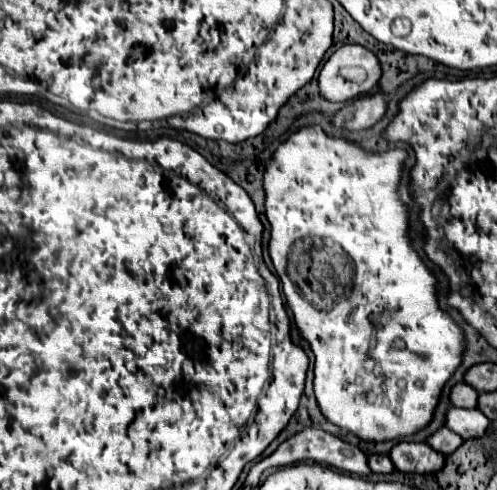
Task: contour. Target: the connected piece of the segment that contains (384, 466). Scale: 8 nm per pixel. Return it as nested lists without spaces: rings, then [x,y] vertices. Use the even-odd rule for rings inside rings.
[[[367,454],[367,464],[373,472],[383,472],[383,474],[389,474],[395,470],[395,466],[391,464],[391,460],[387,456],[381,456],[381,454]]]

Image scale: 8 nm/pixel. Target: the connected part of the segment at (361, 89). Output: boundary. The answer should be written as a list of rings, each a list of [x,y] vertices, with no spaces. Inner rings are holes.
[[[341,46],[335,50],[335,54],[323,64],[319,72],[319,94],[329,102],[349,102],[357,98],[359,94],[371,92],[381,78],[381,66],[373,52],[369,52],[365,46]]]

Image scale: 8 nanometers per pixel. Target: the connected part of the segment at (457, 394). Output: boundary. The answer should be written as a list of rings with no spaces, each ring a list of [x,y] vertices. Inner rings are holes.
[[[459,382],[451,388],[449,392],[449,400],[453,406],[457,408],[475,408],[477,406],[477,392],[465,384],[465,382]]]

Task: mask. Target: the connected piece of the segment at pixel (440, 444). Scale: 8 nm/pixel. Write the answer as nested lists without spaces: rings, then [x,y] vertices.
[[[439,428],[435,434],[431,434],[429,438],[427,438],[427,444],[433,448],[433,450],[437,450],[437,452],[441,452],[441,454],[451,454],[453,450],[457,450],[457,446],[461,446],[461,438],[457,436],[457,434],[453,434],[451,430],[447,430],[447,428]]]

